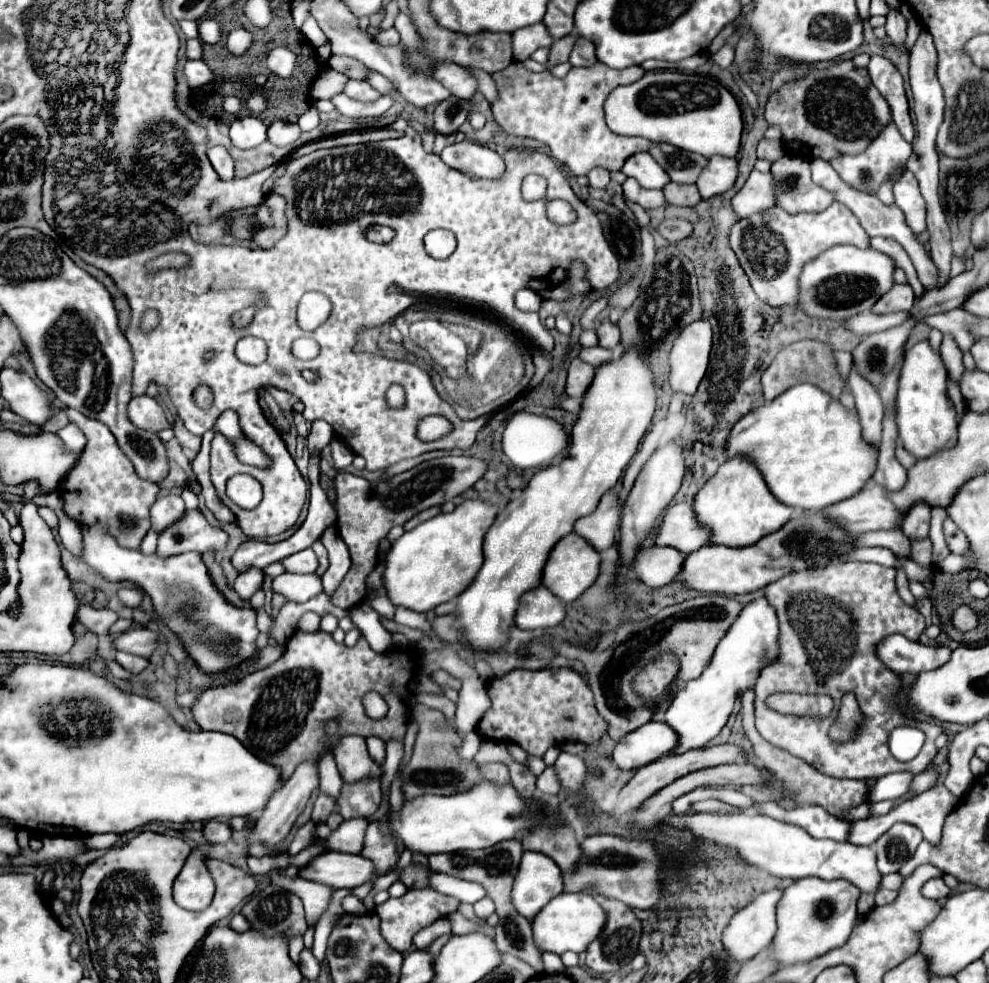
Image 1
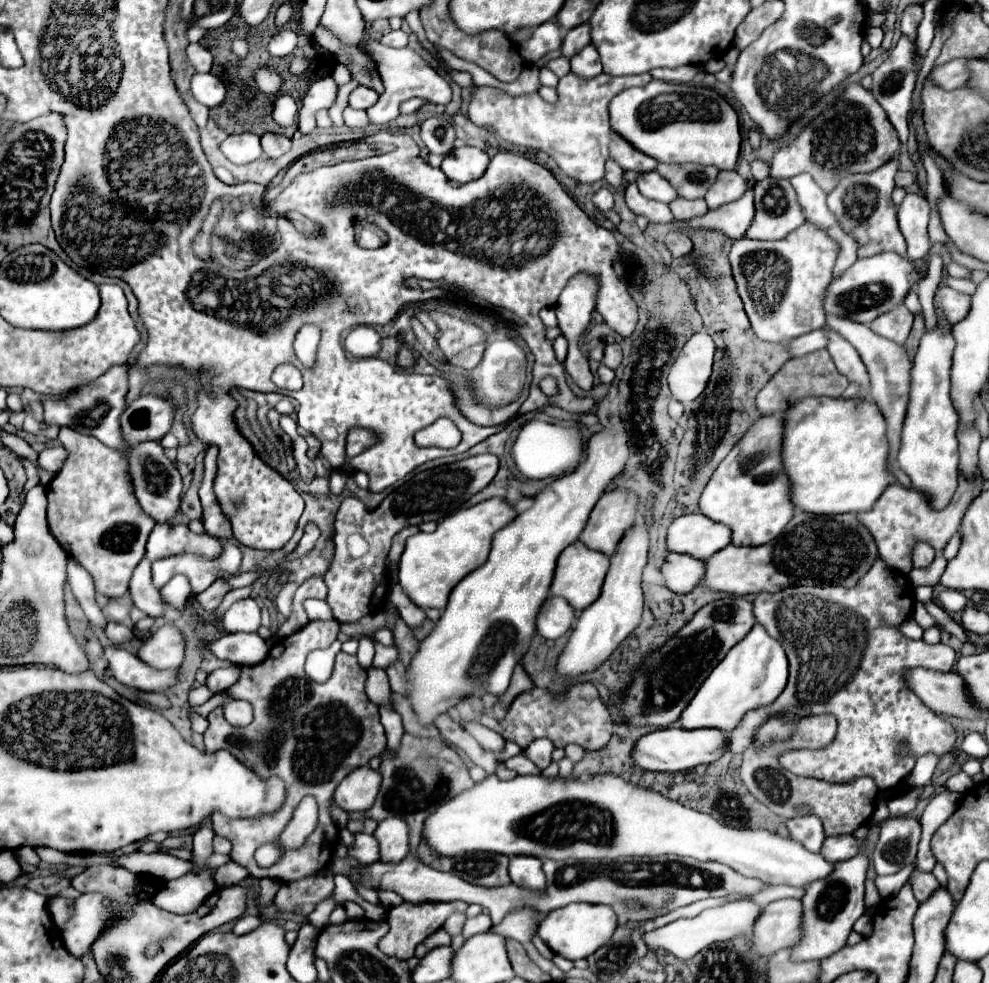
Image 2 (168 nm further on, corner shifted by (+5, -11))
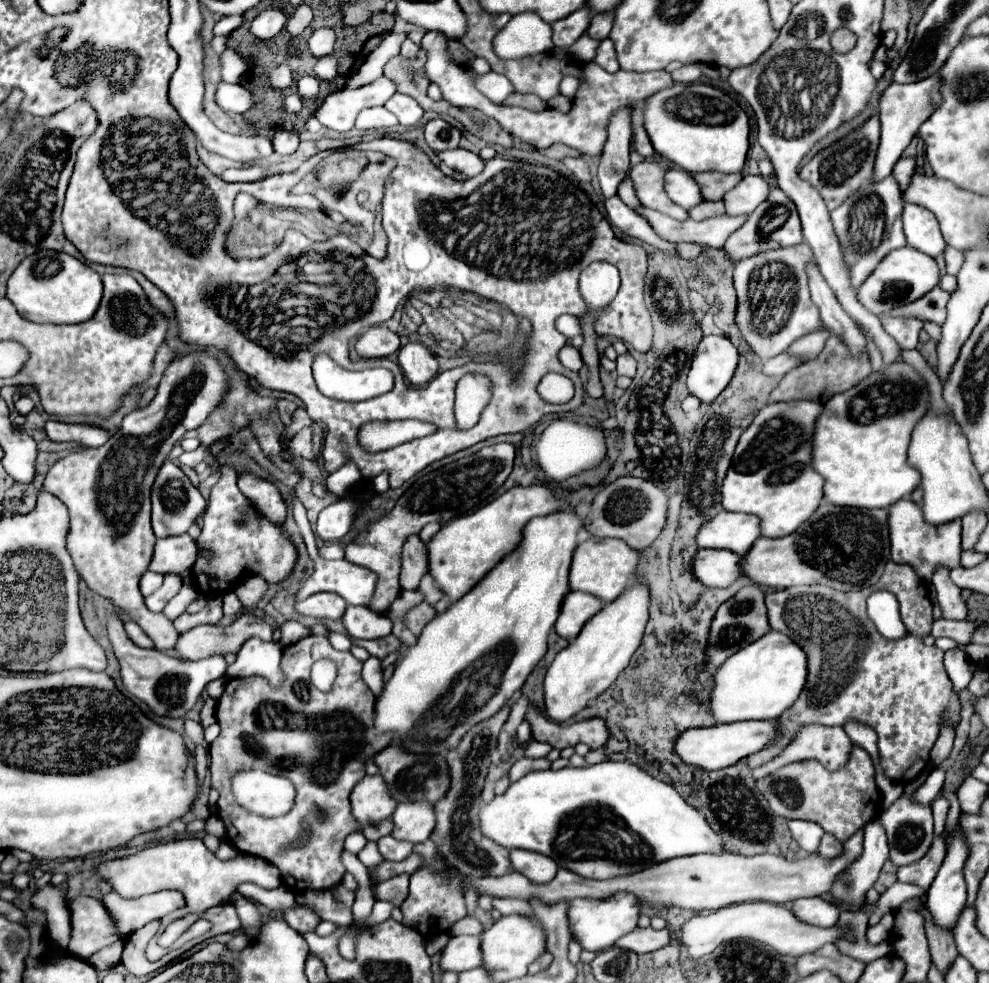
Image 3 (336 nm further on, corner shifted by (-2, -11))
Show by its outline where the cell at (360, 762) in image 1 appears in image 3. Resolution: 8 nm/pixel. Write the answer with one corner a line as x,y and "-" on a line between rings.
380,774
364,776
352,790
350,804
352,816
364,826
390,818
396,808
396,802
390,798
388,786
384,784
384,778

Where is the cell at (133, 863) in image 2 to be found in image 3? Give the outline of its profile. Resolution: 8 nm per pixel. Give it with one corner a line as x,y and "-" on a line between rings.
238,884
236,892
242,894
244,898
258,902
258,904
264,904
270,910
288,910
288,908
298,906
294,894
284,886
274,888
274,890
264,890
264,888
254,886
254,884

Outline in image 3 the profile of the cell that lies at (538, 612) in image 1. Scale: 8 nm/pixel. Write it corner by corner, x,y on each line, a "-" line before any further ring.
570,592
560,608
558,620
554,624
554,630
558,636
572,640
578,636
582,626
590,616
594,616
604,606
602,600
586,594
586,592

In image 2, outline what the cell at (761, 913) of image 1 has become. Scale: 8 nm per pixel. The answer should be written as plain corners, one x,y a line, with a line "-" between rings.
785,898
767,904
753,928
753,936
749,938
753,952
771,956
781,948
791,948
791,944
797,944
803,934
801,918
803,918
801,900

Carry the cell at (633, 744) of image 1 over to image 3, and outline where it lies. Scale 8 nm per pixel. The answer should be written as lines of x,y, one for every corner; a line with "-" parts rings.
750,720
750,722
716,724
710,728
688,728
678,736
674,752
678,752
678,756
690,766
704,770
720,770
762,750
770,740
774,740
774,736
776,736
774,720

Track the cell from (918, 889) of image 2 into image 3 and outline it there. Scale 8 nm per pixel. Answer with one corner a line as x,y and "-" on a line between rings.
934,838
932,848
922,860
898,870
898,882
908,882
908,884
928,890
932,880
936,878
936,872
940,870
940,864
944,862
944,856
946,856
946,848
944,848
942,838

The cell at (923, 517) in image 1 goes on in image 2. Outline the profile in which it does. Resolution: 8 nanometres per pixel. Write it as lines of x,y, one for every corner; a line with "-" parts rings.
917,544
917,548
913,548
913,566
915,568
927,568
935,558
933,548
929,548
927,544

